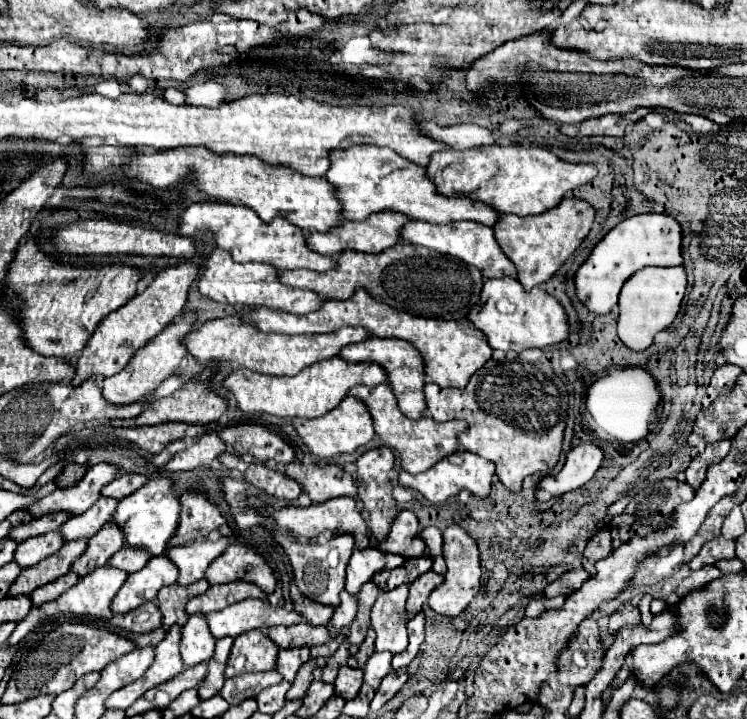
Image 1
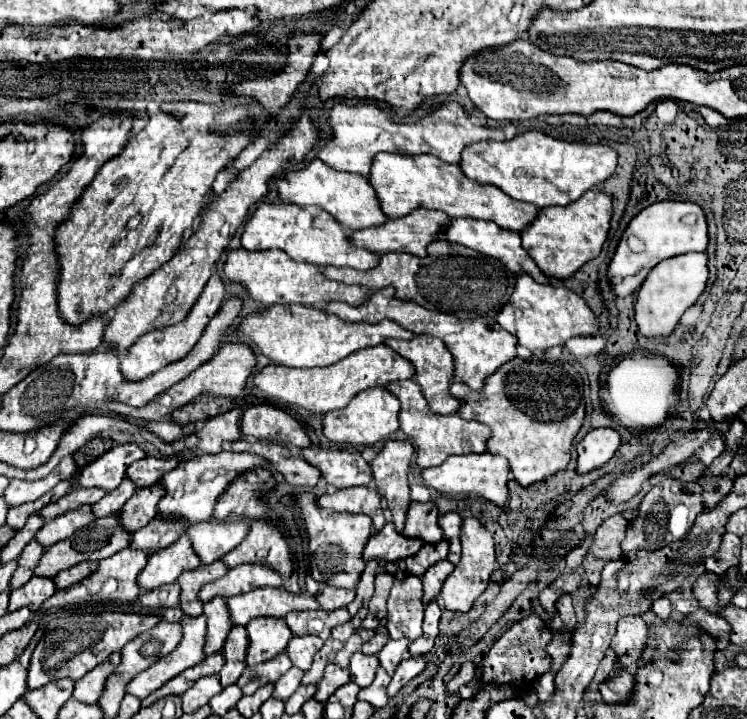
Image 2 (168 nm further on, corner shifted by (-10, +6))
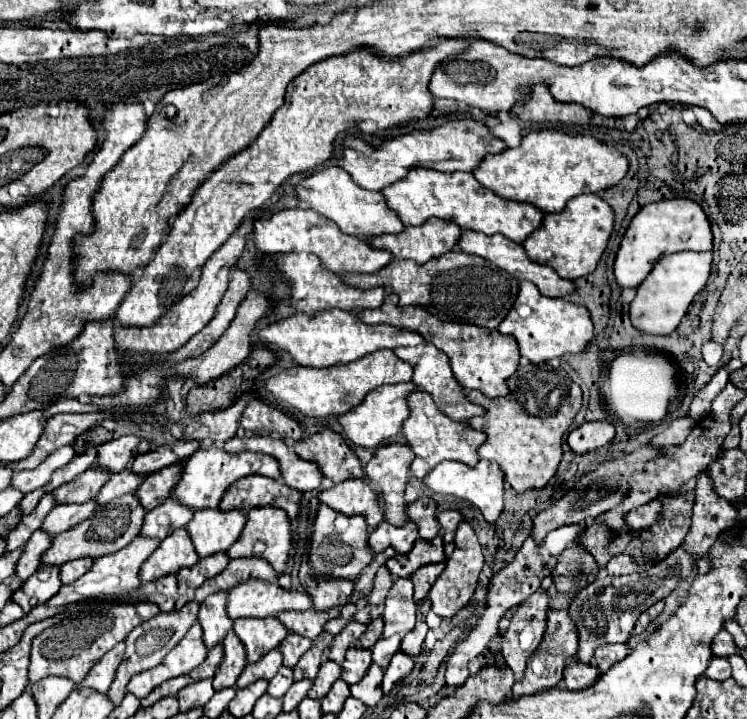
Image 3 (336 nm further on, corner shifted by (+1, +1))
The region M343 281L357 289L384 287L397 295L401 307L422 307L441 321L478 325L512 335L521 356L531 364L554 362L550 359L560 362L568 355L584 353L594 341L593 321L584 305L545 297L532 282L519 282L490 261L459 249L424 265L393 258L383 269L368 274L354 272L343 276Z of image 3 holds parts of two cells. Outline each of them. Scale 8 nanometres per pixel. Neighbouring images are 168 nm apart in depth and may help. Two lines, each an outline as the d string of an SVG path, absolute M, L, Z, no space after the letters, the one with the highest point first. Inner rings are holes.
M453 250L424 265L414 260L393 258L392 262L374 273L351 273L343 276L351 287L369 290L384 287L399 298L401 307L417 306L436 315L441 321L453 321L498 330L516 302L519 281L510 273L482 257Z
M519 282L516 302L508 316L498 326L503 335L512 335L518 343L522 357L531 364L552 363L562 361L568 355L584 353L594 341L593 321L590 312L584 305L565 301L565 298L545 297L532 282Z

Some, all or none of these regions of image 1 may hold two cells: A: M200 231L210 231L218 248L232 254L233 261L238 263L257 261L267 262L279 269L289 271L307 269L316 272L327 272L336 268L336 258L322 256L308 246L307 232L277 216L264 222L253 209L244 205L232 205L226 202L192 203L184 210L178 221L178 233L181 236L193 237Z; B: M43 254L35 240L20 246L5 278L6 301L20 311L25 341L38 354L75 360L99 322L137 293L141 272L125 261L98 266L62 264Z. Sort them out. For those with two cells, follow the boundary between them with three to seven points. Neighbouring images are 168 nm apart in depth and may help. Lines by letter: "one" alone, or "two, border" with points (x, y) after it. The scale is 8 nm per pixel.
A: one
B: one

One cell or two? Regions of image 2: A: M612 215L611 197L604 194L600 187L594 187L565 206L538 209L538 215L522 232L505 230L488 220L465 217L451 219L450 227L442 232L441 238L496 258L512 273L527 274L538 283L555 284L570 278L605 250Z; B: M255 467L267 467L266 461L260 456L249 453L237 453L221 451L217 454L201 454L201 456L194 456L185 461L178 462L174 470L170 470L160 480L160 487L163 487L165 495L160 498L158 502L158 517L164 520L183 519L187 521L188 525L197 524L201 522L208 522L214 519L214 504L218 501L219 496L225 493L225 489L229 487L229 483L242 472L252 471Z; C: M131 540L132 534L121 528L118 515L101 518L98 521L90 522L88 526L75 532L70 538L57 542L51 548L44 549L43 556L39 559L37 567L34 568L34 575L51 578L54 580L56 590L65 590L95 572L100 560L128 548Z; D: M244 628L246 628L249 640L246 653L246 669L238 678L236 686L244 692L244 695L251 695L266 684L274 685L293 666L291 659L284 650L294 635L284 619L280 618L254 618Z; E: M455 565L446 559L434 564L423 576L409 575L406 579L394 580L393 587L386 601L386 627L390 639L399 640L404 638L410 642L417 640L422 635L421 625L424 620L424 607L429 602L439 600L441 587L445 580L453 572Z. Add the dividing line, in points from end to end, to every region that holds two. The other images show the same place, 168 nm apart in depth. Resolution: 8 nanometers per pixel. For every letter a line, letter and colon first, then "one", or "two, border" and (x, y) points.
A: two, border (520, 232), (521, 244), (526, 253), (546, 275), (554, 277), (558, 281)
B: one
C: two, border (97, 563), (91, 560), (83, 561), (77, 565), (62, 569), (51, 578)
D: two, border (283, 650), (271, 659), (246, 667)
E: two, border (420, 577), (421, 602), (424, 606)

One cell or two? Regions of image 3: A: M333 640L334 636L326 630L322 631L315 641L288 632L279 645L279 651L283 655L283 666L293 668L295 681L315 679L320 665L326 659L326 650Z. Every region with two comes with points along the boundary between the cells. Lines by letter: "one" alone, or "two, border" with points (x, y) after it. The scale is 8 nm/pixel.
A: two, border (314, 641), (299, 657), (294, 667)

